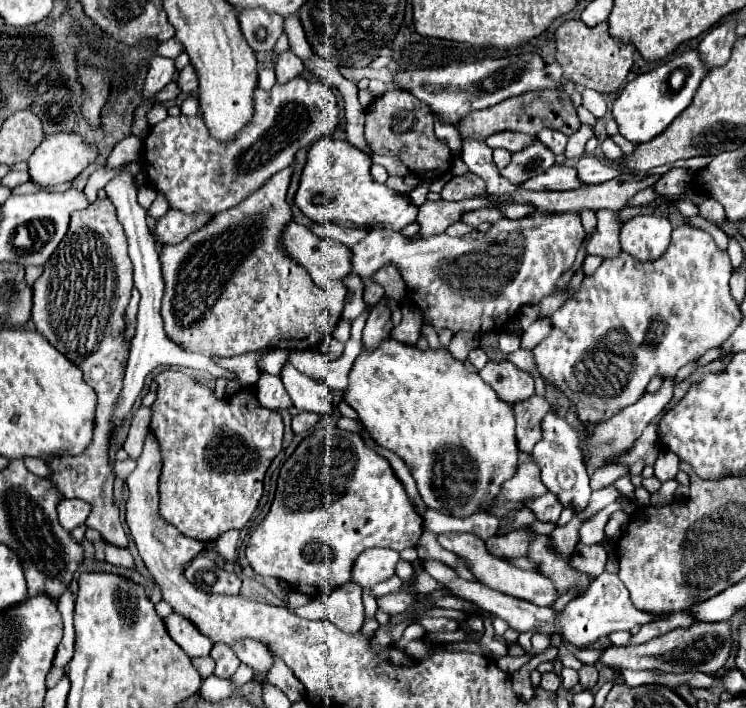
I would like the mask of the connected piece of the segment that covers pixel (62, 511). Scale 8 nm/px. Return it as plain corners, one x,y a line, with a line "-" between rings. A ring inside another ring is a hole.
62,500
58,504
58,516
66,530
74,530
76,526
84,524
90,512
92,512
92,504
84,500

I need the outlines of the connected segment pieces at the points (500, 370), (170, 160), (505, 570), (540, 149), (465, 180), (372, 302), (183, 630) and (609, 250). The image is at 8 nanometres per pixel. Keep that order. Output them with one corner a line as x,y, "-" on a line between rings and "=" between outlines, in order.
488,362
480,376
494,388
498,398
508,404
528,400
534,394
534,378
528,372
516,368
512,362
=
300,76
286,86
274,84
270,92
256,88
254,102
256,114
250,126
232,144
220,144
210,138
202,116
168,116
150,130
142,148
144,168
150,186
168,198
170,208
216,216
236,206
270,176
290,166
300,148
330,136
340,122
332,90
322,82
308,82
=
448,532
448,534
440,534
438,536
438,542
442,548
454,552
456,556
460,556
462,560
466,560
468,564
468,570
474,574
474,578
478,582
482,582
484,586
492,588
492,590
498,590
502,594
508,594
508,596
514,596
514,598
522,598
526,602
532,602
536,606
552,606
558,598
558,592
554,588
554,584
550,582
550,578
538,574
538,572
524,572
516,566
512,566
508,560
502,560
502,558
496,558
492,556
486,546
484,546
484,540
478,538
476,534
456,534
456,532
=
532,142
526,150
512,154
512,162
500,170
500,174
514,186
524,184
528,178
546,172
554,164
554,154
542,146
542,142
=
476,174
456,176
450,182
446,182
442,190
442,200
462,200
462,198
474,198
486,194
486,184
=
366,282
366,288
364,288
364,302
372,308
372,306
376,306
382,298
384,298
384,290
382,290
378,284
374,284
374,282
=
170,614
168,618
164,618
164,626
166,626
170,638
190,658
210,654
210,650
212,650
210,638
206,638
204,634
198,634
198,630
194,630
194,626
190,626
190,622
186,622
186,618
182,618
180,614
=
598,210
598,230
592,238
586,242
586,254
602,256
602,258
616,258
622,248
620,248
620,218
618,212
614,210

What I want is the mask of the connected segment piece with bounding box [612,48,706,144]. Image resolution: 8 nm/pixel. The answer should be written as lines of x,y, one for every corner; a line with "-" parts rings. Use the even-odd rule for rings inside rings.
690,48
682,56
676,56
674,60
658,66
656,70
640,74
632,82
628,82
628,86
620,92
620,96
614,100
614,106
612,106
612,116
614,116
616,124
618,124
618,132
626,140
630,140
632,144
648,142
650,138
664,132
668,128
668,124
682,110
688,108
688,104
692,102
692,98
696,94
696,88
700,86
704,74
706,74
706,68
702,66
702,62
698,62
698,50
-
674,70
684,70
686,72
684,84
682,84
682,88
678,92
670,92
670,88
668,88
668,78
670,78
670,74

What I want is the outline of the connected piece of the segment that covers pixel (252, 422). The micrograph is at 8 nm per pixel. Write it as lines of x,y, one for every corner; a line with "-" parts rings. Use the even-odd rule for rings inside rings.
176,370
160,372
154,380
158,382
158,400
152,406
150,430
158,438
164,458
160,476
160,516
184,536
200,542
218,540
232,528
244,528
262,496
264,474
282,448
284,426
280,414
262,408
256,398
256,388
250,386
230,398
218,400
210,388

